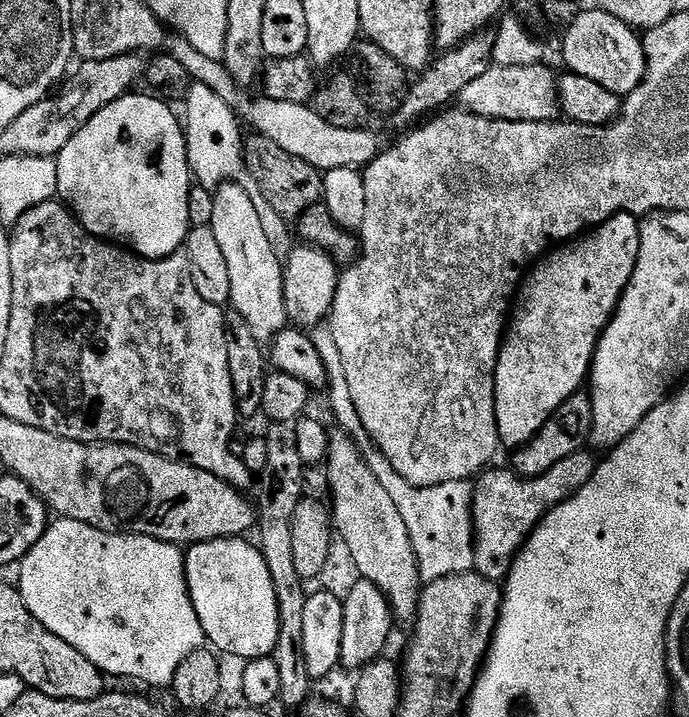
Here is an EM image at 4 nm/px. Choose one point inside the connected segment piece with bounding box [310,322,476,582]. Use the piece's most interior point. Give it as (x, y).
(439, 521)

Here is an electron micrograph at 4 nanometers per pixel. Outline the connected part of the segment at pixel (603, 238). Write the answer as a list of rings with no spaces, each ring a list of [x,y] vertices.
[[[629,212],[614,214],[587,234],[553,247],[535,261],[534,267],[523,277],[506,324],[496,367],[496,425],[505,449],[515,450],[528,444],[545,422],[574,393],[585,387],[600,333],[616,311],[616,304],[634,274],[640,245],[640,225],[641,221]]]

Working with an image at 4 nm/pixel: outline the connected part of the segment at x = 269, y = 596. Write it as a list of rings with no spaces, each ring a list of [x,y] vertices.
[[[244,538],[207,540],[191,545],[184,557],[184,577],[198,622],[202,622],[205,641],[217,653],[237,656],[240,662],[271,657],[278,642],[278,598],[274,594],[274,582],[270,582],[270,570],[259,547],[246,541]]]

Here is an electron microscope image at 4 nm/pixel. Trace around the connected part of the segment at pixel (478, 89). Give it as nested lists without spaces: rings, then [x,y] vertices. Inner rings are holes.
[[[541,62],[534,66],[491,67],[486,74],[480,75],[470,82],[458,97],[458,104],[463,111],[472,112],[475,116],[485,116],[491,120],[513,120],[514,122],[542,122],[547,124],[555,121],[558,116],[558,76]]]

